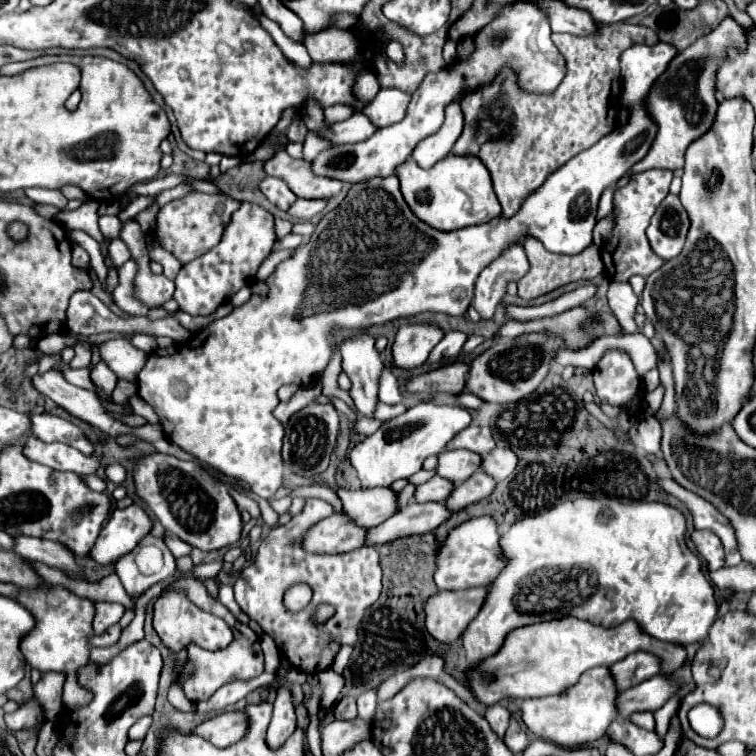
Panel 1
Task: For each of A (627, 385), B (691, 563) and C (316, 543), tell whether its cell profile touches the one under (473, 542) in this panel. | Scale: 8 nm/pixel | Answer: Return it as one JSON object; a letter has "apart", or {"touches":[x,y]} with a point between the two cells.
{"A":"apart","B":{"touches":[502,559]},"C":"apart"}

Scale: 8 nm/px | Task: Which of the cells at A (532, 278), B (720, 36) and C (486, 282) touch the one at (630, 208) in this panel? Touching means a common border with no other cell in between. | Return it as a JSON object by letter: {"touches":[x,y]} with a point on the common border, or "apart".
{"A":{"touches":[602,261]},"B":{"touches":[653,168]},"C":"apart"}

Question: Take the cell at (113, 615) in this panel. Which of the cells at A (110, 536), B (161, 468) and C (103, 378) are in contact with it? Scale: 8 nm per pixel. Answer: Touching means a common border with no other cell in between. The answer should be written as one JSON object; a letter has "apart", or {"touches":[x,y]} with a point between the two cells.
{"A":"apart","B":"apart","C":"apart"}

